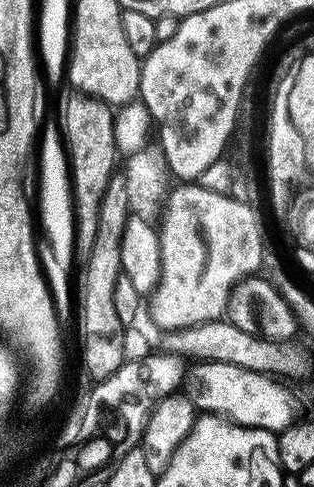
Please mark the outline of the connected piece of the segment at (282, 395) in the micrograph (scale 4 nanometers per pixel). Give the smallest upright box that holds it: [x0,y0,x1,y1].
[186,361,297,433]

